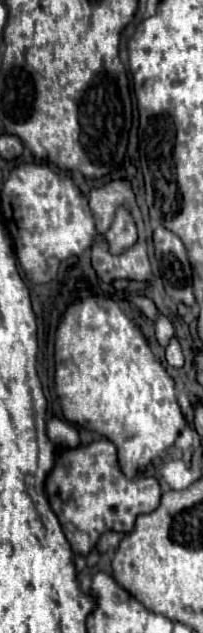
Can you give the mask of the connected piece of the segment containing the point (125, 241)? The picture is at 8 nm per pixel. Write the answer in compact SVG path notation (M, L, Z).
M119 206L113 218L111 228L103 234L103 240L109 244L111 254L123 254L137 242L137 228L135 222L125 206Z

